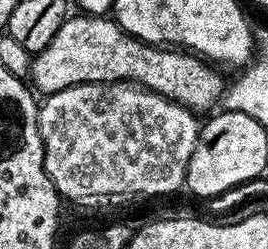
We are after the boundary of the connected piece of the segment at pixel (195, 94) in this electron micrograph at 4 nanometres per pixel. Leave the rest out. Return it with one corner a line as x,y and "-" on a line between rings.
67,16
60,31
52,35
52,43
33,54
28,77
39,94
49,95
64,91
64,87
76,87
84,83
129,81
135,86
164,95
186,109
213,110
219,104
224,80
213,64
178,47
159,47
137,41
109,16
77,16

